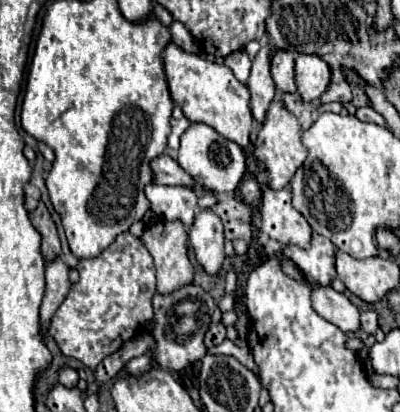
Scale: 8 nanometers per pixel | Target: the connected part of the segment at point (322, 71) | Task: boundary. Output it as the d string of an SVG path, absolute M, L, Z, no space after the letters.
M298 55L296 59L296 91L304 103L318 101L330 85L330 67L318 55Z

